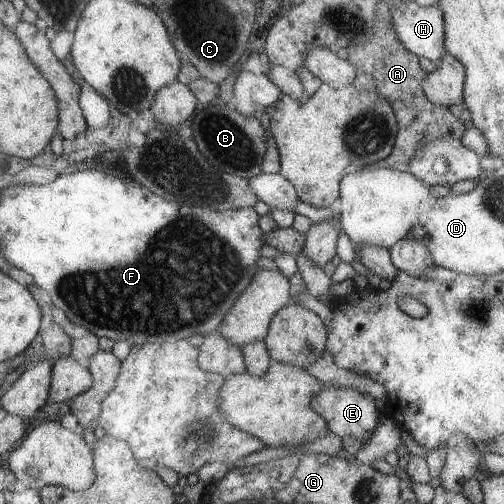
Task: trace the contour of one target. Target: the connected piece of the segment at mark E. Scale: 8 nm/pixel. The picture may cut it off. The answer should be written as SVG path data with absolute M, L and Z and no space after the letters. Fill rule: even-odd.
M327 387L312 396L311 407L328 421L329 430L343 438L351 435L354 439L365 442L372 435L377 424L377 410L373 404L373 397L365 393L358 393L352 388Z

